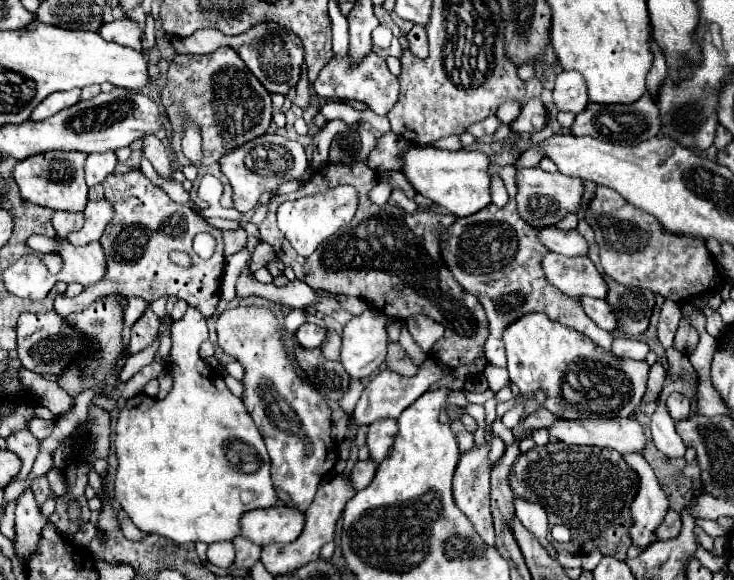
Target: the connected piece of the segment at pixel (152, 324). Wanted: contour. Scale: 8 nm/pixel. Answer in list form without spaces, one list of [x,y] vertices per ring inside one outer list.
[[[147,308],[143,318],[131,330],[129,352],[135,354],[135,352],[151,346],[155,342],[155,338],[157,338],[157,332],[159,332],[159,318],[153,314],[151,308]]]

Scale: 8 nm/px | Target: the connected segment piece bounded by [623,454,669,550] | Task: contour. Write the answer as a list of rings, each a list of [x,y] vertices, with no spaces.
[[[627,454],[623,458],[639,474],[641,480],[639,492],[631,504],[633,514],[631,538],[639,550],[645,550],[653,542],[653,532],[657,530],[657,524],[661,524],[665,512],[669,510],[669,502],[655,478],[655,472],[641,454]]]

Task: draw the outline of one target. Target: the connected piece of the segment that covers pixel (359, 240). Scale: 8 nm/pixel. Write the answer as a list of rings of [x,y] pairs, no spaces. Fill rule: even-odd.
[[[357,162],[355,166],[339,166],[329,164],[323,170],[315,172],[313,178],[289,196],[273,196],[269,216],[259,226],[261,236],[269,236],[269,244],[275,248],[275,254],[283,260],[285,266],[291,266],[295,276],[309,284],[311,288],[321,288],[325,292],[357,296],[367,304],[373,304],[379,312],[387,316],[405,318],[409,314],[427,314],[439,324],[445,326],[445,336],[433,346],[431,354],[445,366],[473,366],[473,362],[483,356],[483,344],[489,336],[487,318],[483,306],[475,296],[465,292],[449,268],[441,260],[441,248],[437,242],[439,232],[453,224],[457,218],[447,212],[437,210],[417,210],[413,214],[401,212],[401,208],[393,208],[393,204],[377,206],[369,200],[371,188],[377,184],[377,176],[365,162]],[[337,184],[351,184],[359,190],[359,214],[363,220],[351,222],[341,230],[339,238],[333,242],[325,242],[319,246],[313,256],[303,258],[293,252],[293,246],[281,236],[281,230],[275,222],[275,212],[281,202],[297,200],[307,194],[315,194],[325,188],[333,188]],[[395,286],[399,290],[395,302]]]

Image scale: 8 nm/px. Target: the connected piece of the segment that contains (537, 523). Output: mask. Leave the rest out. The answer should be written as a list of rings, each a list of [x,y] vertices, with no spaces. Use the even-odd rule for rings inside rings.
[[[515,496],[515,514],[523,522],[523,526],[527,530],[531,530],[539,538],[539,542],[549,550],[549,554],[555,558],[555,548],[547,542],[547,530],[549,528],[547,528],[545,510],[539,504],[533,504],[533,502],[527,502],[527,500]]]

